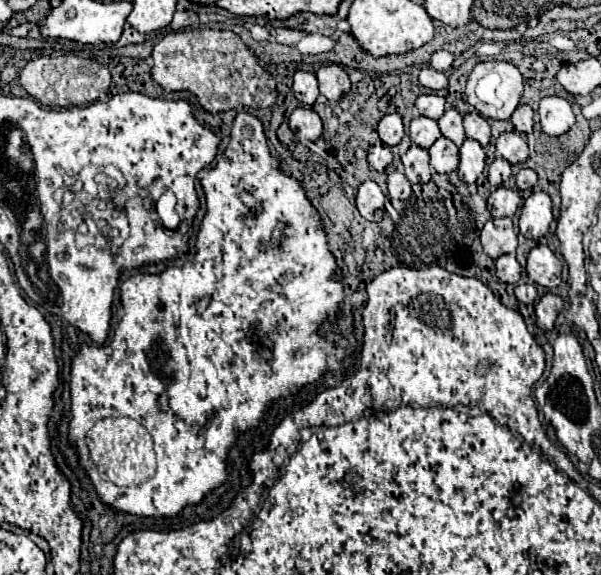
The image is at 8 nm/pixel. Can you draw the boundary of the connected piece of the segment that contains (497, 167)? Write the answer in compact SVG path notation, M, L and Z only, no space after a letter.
M496 157L488 169L490 185L500 187L504 181L508 181L508 177L510 177L510 163L506 163L506 159L502 159L502 157Z

